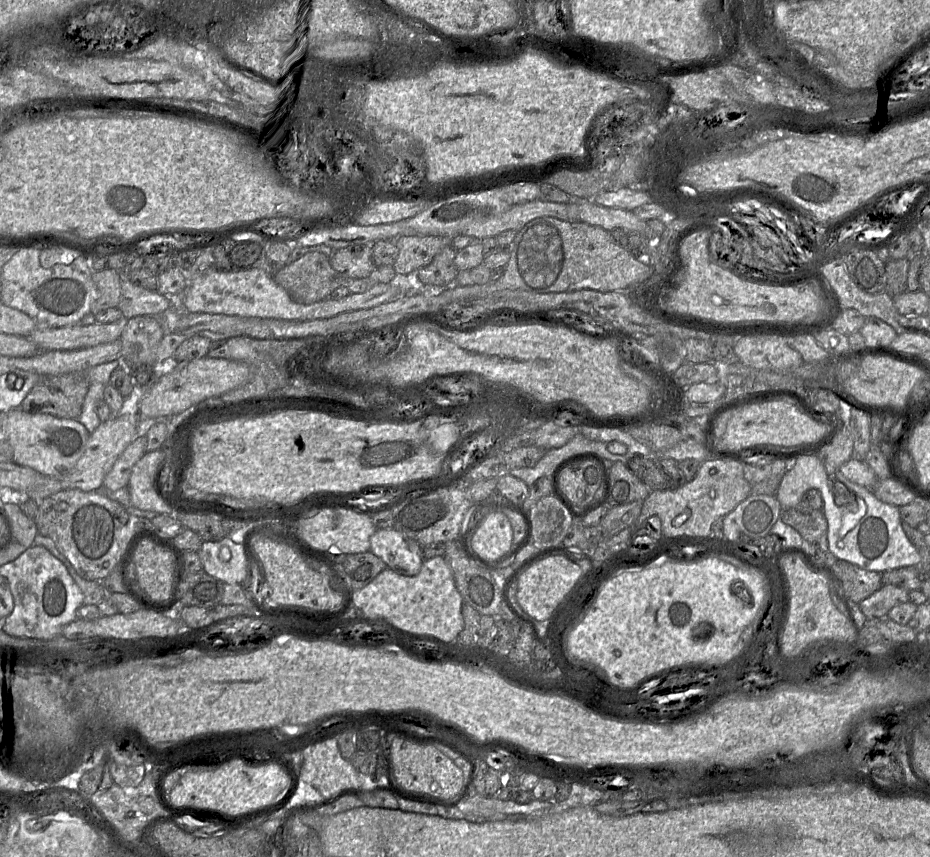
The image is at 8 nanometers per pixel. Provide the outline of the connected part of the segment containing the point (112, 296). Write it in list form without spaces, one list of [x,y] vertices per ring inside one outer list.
[[[105,268],[94,272],[92,279],[99,290],[99,298],[91,306],[91,315],[95,315],[108,308],[118,307],[121,301],[119,273],[110,268]]]

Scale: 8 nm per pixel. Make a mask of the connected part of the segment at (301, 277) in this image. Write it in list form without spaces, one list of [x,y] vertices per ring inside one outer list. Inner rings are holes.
[[[308,252],[293,262],[279,268],[279,259],[277,262],[277,270],[272,278],[283,287],[291,297],[297,302],[303,304],[312,304],[322,301],[330,296],[339,286],[346,286],[349,294],[362,293],[371,286],[369,277],[366,278],[343,278],[331,266],[330,259],[322,252]]]

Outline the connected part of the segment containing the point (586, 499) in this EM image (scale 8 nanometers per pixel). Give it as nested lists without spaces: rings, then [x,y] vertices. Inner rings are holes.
[[[580,460],[565,466],[557,477],[558,487],[574,509],[589,505],[601,484],[600,466],[592,460]]]

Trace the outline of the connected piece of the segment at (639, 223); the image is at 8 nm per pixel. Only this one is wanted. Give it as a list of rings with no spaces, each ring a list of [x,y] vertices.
[[[595,202],[581,203],[580,205],[581,209],[578,209],[578,220],[610,231],[611,236],[618,244],[627,248],[638,261],[640,260],[643,263],[650,265],[649,240],[658,240],[664,231],[665,223],[656,218],[642,220],[637,217],[633,211],[607,208],[596,204]]]

